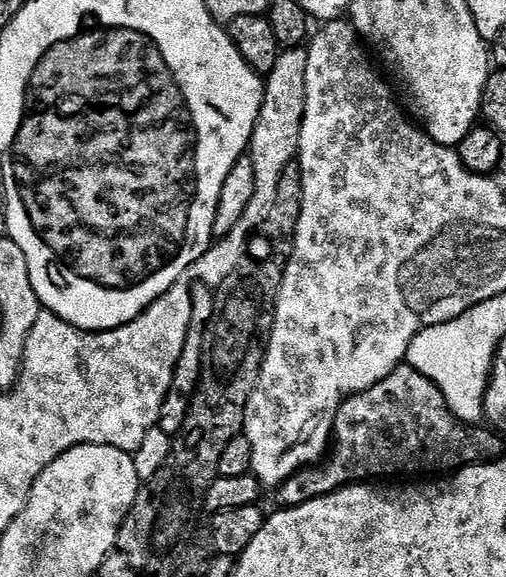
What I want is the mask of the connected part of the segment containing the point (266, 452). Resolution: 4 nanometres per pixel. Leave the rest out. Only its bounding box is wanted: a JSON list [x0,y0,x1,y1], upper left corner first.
[242,20,484,488]

